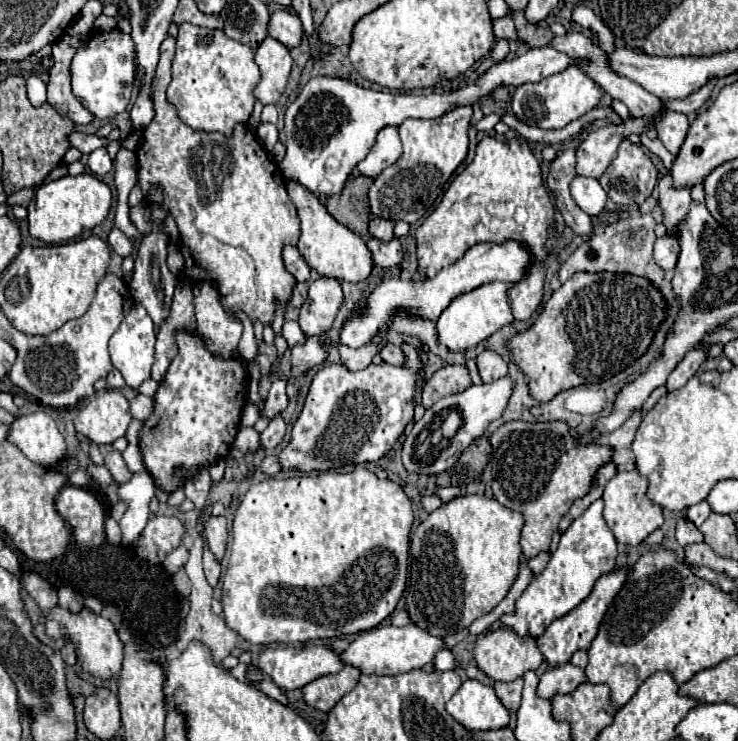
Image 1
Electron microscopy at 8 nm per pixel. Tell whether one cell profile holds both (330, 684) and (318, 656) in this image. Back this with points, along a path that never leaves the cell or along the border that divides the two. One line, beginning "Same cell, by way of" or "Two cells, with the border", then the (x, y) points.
Two cells, with the border (302, 688), (304, 688), (304, 685), (310, 683), (310, 681), (318, 679), (318, 677), (339, 673), (345, 667), (345, 665)

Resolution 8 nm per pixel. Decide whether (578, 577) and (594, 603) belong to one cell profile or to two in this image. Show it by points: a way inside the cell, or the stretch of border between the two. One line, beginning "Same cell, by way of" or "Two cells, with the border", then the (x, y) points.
Two cells, with the border (536, 638), (543, 635), (556, 619), (570, 614), (574, 607), (577, 607), (590, 595), (597, 580), (607, 572), (613, 571), (619, 565)

